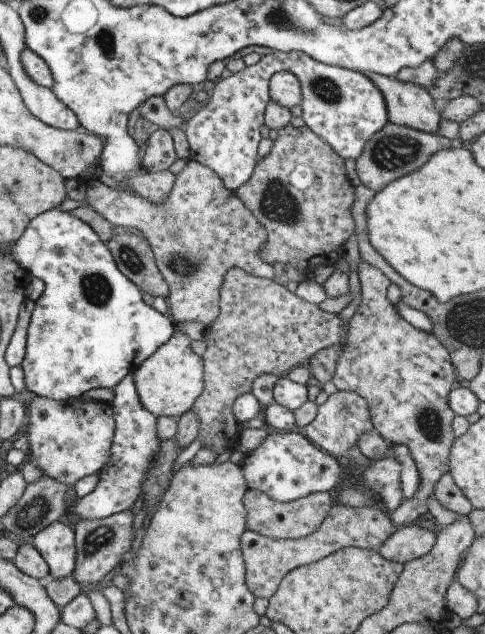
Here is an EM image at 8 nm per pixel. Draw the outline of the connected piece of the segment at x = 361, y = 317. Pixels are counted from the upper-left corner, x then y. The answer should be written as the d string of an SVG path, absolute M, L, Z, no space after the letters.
M357 259L357 275L360 276L361 301L351 316L348 323L347 337L340 345L341 353L335 363L335 371L331 375L330 382L337 390L349 391L358 394L367 401L367 407L371 409L371 425L375 434L385 443L402 444L407 447L411 459L419 473L419 487L411 499L404 499L402 503L391 513L389 521L393 527L399 528L413 523L417 517L427 512L427 497L435 488L435 483L443 473L448 473L447 457L451 443L456 437L451 433L451 421L454 414L447 406L447 397L455 381L455 373L447 351L438 339L432 334L414 329L405 319L399 316L395 306L387 299L387 287L390 282L387 277L375 269L373 265L363 263Z

